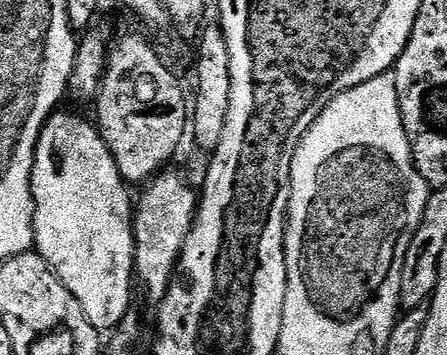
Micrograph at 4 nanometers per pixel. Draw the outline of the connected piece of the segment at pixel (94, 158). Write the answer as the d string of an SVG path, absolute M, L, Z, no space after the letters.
M57 112L48 117L42 128L40 139L36 145L34 168L32 169L32 199L34 200L34 224L32 227L36 237L34 250L35 253L42 256L42 260L46 260L46 264L56 273L58 280L62 280L62 284L66 284L66 288L72 293L74 300L78 300L78 304L82 304L82 312L86 312L86 320L90 320L90 324L94 324L94 328L98 331L111 332L116 329L128 310L133 309L134 306L134 302L132 302L132 286L134 290L134 275L136 273L136 241L132 227L134 194L128 191L131 190L129 183L125 182L124 177L118 172L118 164L114 160L110 148L105 144L103 136L100 135L99 129L89 119L88 122L76 114Z

